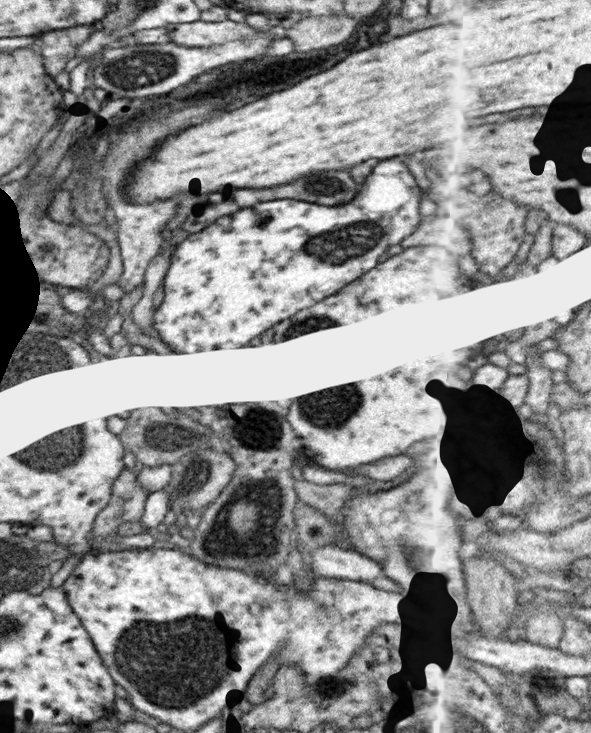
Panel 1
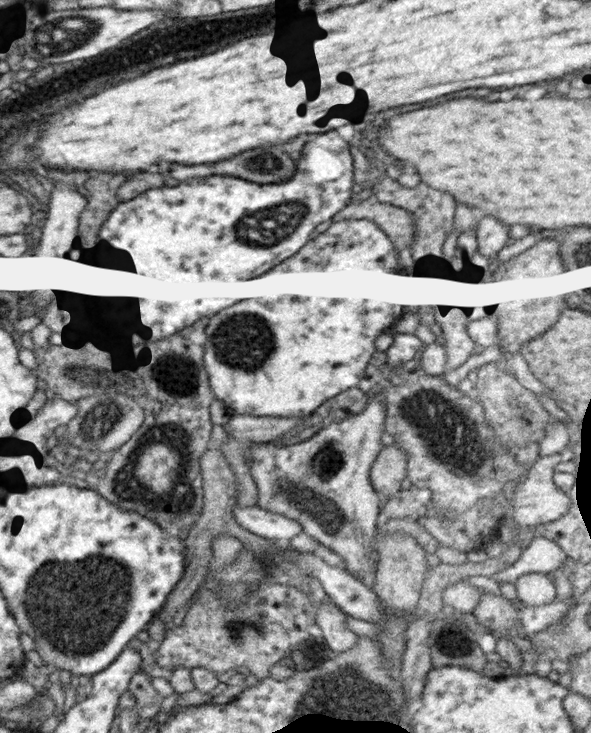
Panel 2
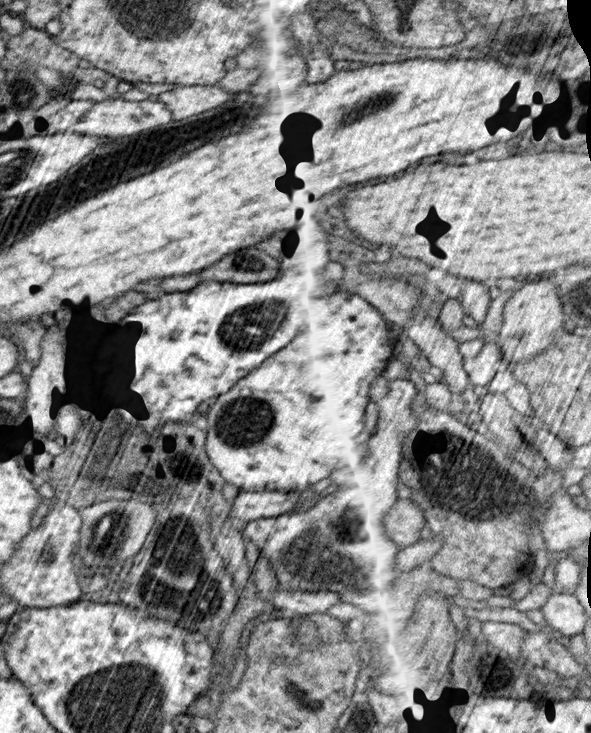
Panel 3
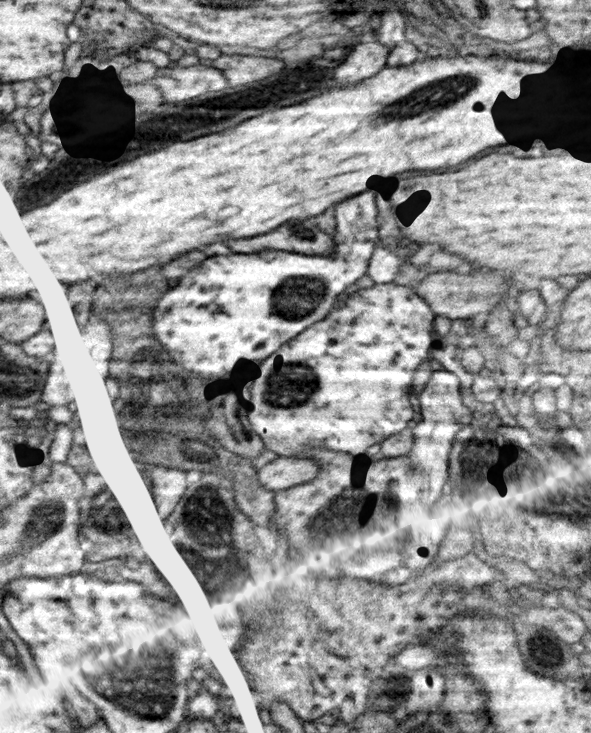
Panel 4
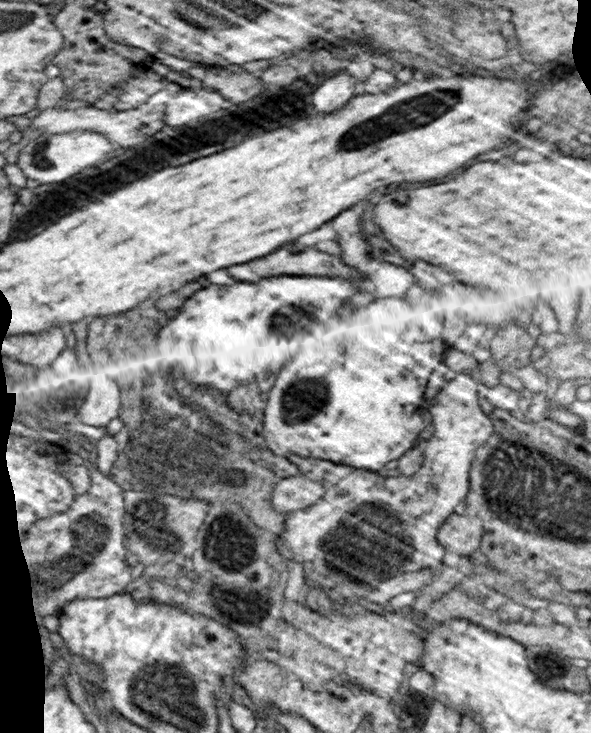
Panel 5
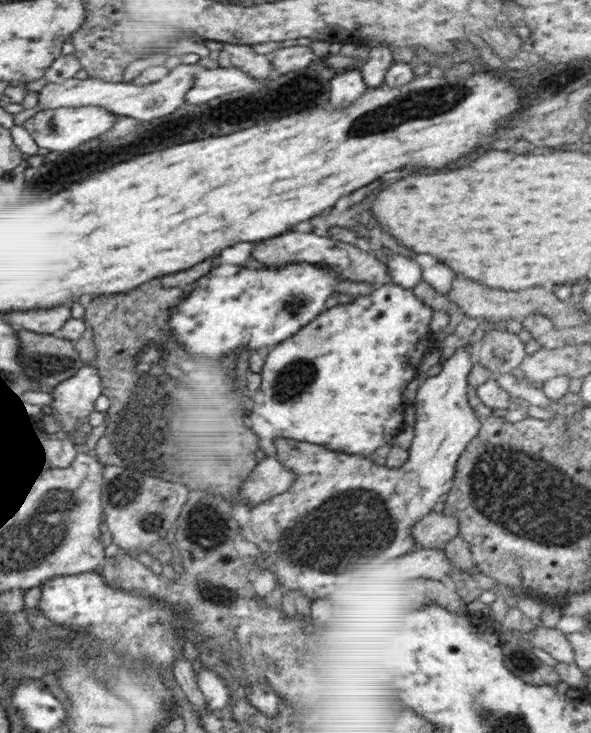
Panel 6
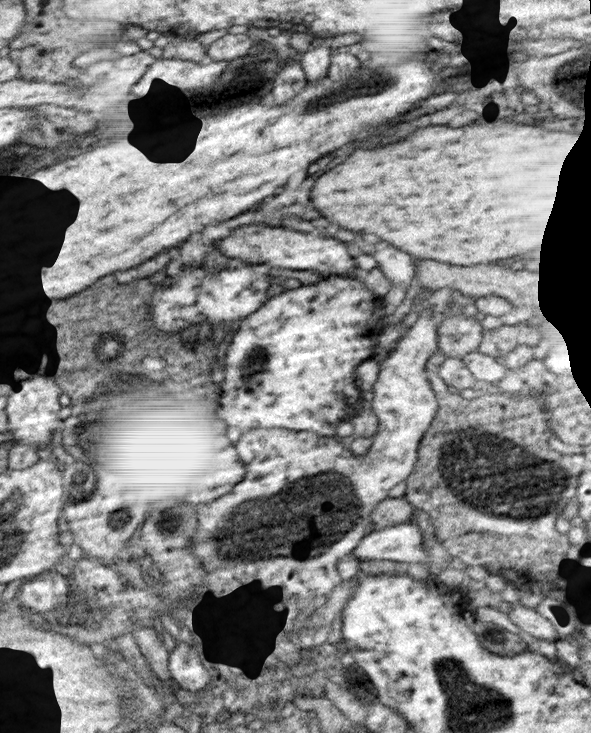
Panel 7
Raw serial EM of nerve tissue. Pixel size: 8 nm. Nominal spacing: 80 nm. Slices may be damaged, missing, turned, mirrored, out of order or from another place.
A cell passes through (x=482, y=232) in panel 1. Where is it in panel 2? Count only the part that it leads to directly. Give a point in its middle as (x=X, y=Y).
(x=434, y=212)

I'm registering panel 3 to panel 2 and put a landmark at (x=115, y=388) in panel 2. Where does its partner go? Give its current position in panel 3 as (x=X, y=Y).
(x=123, y=489)

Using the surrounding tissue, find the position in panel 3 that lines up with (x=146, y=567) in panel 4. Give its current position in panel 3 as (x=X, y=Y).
(x=140, y=597)

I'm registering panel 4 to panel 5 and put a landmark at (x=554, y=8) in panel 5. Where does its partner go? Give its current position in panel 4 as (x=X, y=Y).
(x=577, y=2)

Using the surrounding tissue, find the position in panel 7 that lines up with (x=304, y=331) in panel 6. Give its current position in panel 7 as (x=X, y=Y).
(x=257, y=317)

